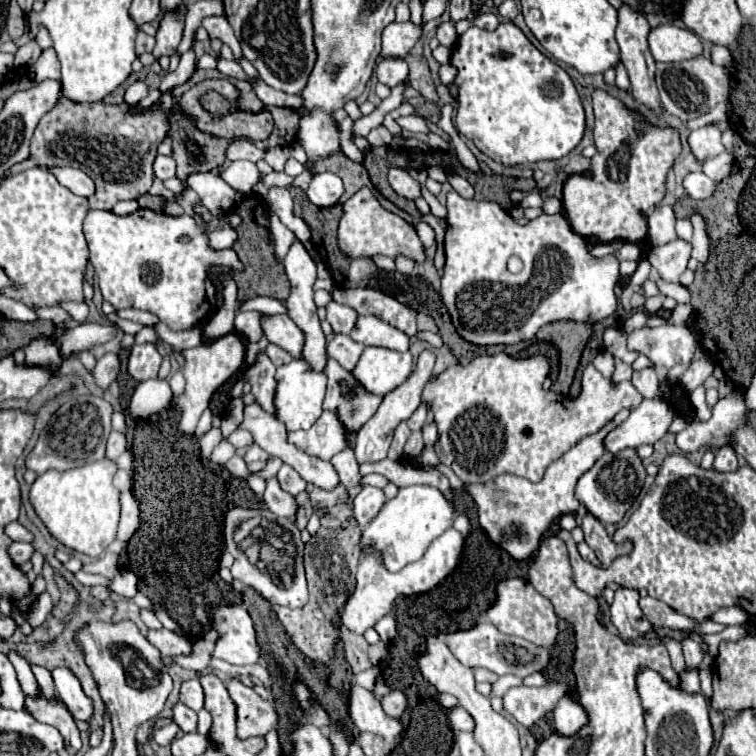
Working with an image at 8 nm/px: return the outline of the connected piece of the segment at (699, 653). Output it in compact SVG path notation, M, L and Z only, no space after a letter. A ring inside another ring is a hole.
M693 640L683 642L683 654L685 654L685 660L687 660L687 668L699 668L699 664L705 656L701 644L693 642Z

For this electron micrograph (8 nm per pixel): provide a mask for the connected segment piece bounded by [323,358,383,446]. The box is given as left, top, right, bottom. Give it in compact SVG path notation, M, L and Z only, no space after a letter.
M333 358L327 362L327 396L323 402L325 410L335 410L341 418L341 424L345 426L347 434L347 446L353 446L357 430L377 412L377 406L381 404L383 396L369 394L357 378L353 378L351 372L339 366L339 362L333 362Z

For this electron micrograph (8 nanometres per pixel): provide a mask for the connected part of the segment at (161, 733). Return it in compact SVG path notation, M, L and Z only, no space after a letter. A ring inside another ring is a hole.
M172 722L170 725L158 730L154 735L154 740L159 746L165 746L175 738L178 731L180 731L179 726Z

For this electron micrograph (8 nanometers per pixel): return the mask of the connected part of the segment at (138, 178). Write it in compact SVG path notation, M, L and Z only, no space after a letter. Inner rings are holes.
M171 92L163 94L157 104L133 112L129 104L93 104L81 106L67 98L59 98L53 110L49 110L31 140L31 160L13 166L7 176L21 172L31 166L75 166L83 172L91 172L97 186L91 208L113 210L119 200L137 200L147 194L153 174L153 160L157 156L157 146L169 136L169 118L175 110L175 96ZM91 160L91 168L89 168Z

